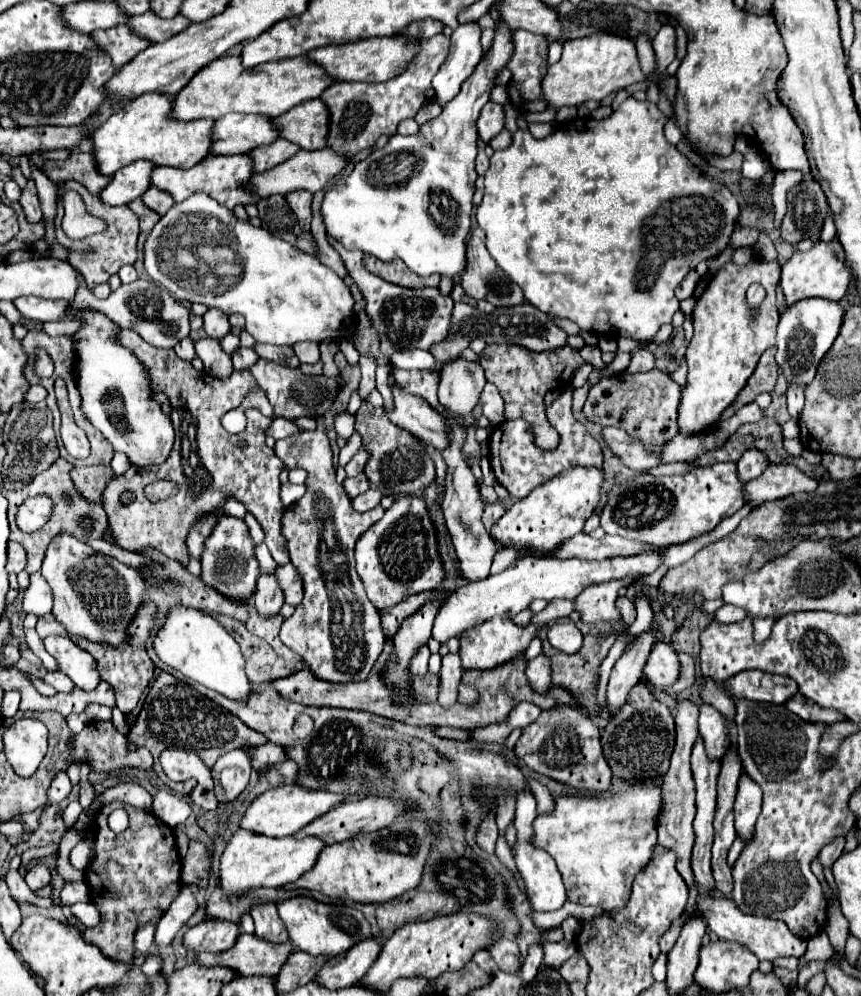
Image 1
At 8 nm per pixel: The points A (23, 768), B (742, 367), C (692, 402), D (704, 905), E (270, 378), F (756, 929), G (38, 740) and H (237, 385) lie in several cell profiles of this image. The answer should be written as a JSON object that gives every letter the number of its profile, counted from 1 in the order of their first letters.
{"A":1,"B":2,"C":2,"D":3,"E":4,"F":3,"G":1,"H":5}

